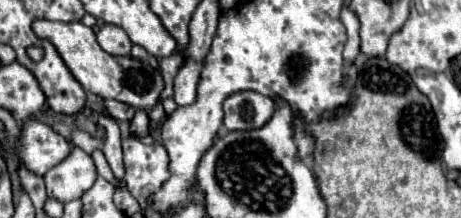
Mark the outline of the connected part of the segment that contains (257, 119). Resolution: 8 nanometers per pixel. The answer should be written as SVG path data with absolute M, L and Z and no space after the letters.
M242 90L224 100L224 126L226 130L254 130L262 128L274 112L274 102L260 92Z

